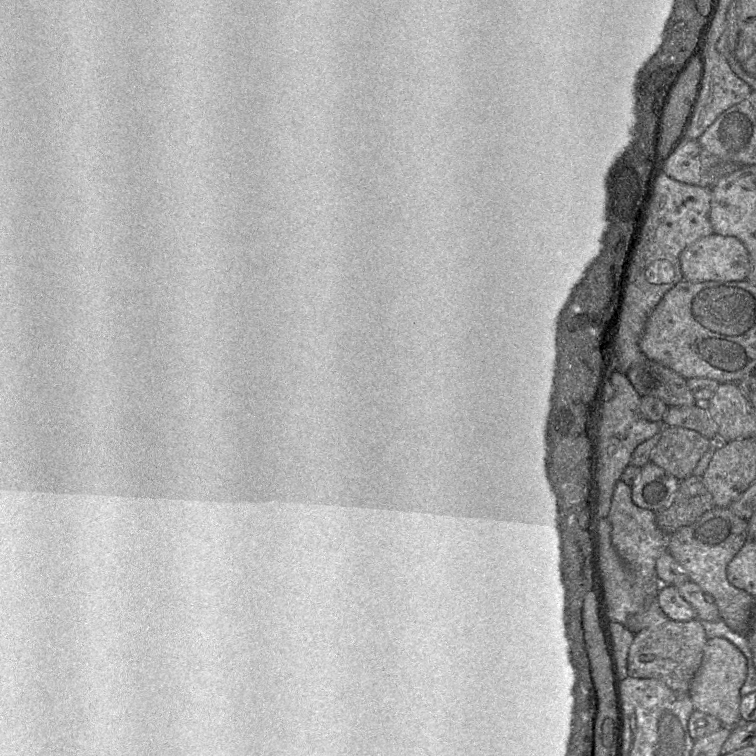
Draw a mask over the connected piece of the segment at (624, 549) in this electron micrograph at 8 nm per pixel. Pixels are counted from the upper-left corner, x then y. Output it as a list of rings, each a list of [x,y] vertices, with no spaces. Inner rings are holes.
[[[619,480],[607,519],[611,525],[611,541],[621,558],[632,565],[634,572],[652,573],[656,577],[656,562],[667,551],[668,536],[658,526],[656,512],[637,506],[632,500],[631,486]]]

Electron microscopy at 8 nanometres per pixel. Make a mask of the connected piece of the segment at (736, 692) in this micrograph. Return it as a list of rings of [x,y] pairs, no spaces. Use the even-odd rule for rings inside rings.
[[[719,637],[708,639],[701,666],[689,691],[695,710],[716,717],[726,727],[735,727],[743,721],[740,715],[740,690],[747,677],[747,667],[747,658],[733,643]]]

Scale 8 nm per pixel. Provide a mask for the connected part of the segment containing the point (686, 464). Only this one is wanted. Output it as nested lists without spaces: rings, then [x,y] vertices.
[[[665,426],[650,461],[679,481],[684,480],[693,474],[712,442],[697,431]]]

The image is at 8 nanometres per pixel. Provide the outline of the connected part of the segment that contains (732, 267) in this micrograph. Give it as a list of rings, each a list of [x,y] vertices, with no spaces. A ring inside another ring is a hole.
[[[713,233],[688,246],[680,255],[683,278],[693,283],[705,281],[730,282],[747,279],[750,270],[750,256],[743,243],[734,236]]]

